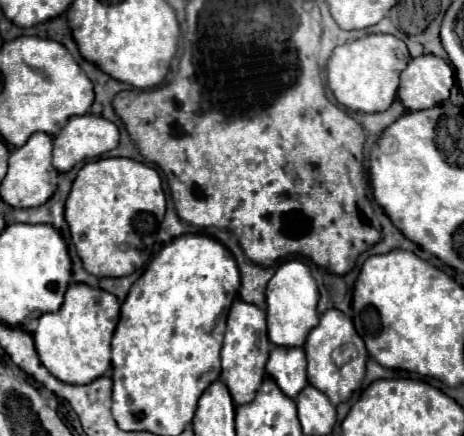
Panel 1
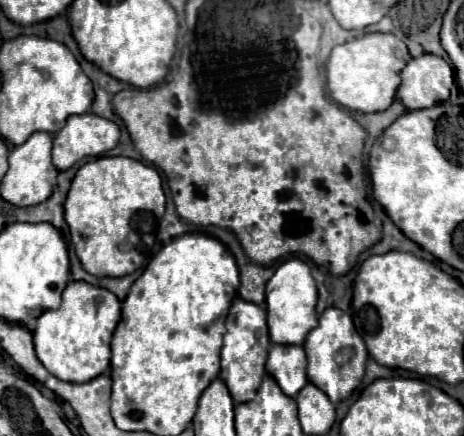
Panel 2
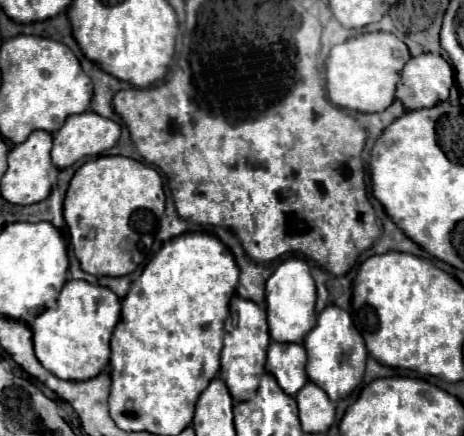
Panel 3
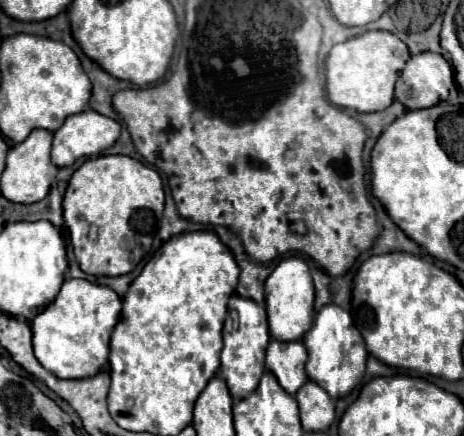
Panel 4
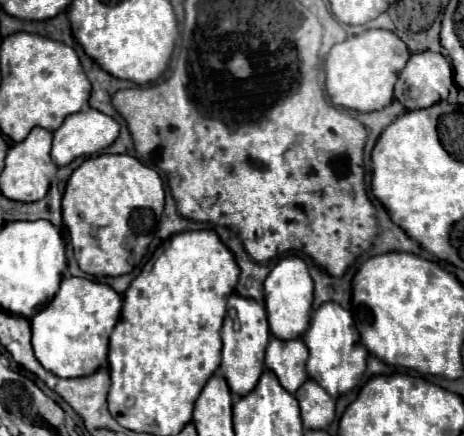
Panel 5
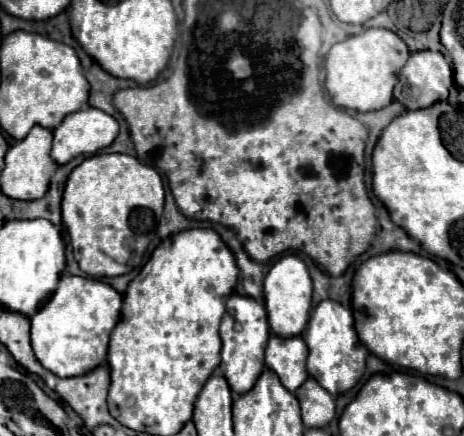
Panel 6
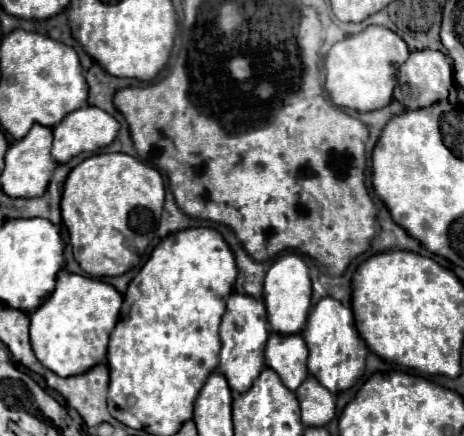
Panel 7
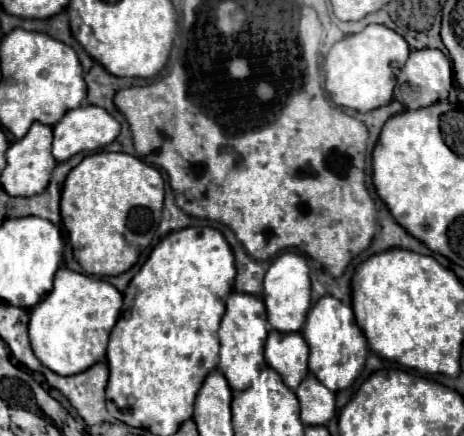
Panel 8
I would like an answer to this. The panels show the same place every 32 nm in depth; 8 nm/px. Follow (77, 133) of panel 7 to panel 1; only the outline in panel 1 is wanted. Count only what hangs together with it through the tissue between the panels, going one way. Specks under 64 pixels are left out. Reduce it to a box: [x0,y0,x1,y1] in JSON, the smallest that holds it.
[54,116,118,172]

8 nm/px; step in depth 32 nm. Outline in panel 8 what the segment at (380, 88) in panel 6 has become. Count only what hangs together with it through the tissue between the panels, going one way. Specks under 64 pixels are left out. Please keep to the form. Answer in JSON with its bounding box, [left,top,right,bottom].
[324,24,410,112]

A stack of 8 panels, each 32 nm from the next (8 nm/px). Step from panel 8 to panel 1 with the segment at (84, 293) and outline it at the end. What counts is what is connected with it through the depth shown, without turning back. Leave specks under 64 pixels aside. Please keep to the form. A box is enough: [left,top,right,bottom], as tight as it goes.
[34,284,120,384]

